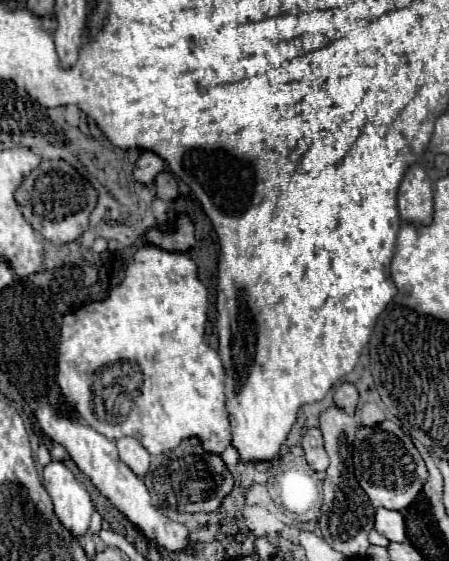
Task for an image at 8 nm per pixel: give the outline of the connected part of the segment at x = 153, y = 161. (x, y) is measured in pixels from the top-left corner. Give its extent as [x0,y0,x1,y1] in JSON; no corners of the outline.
[134,150,166,184]

